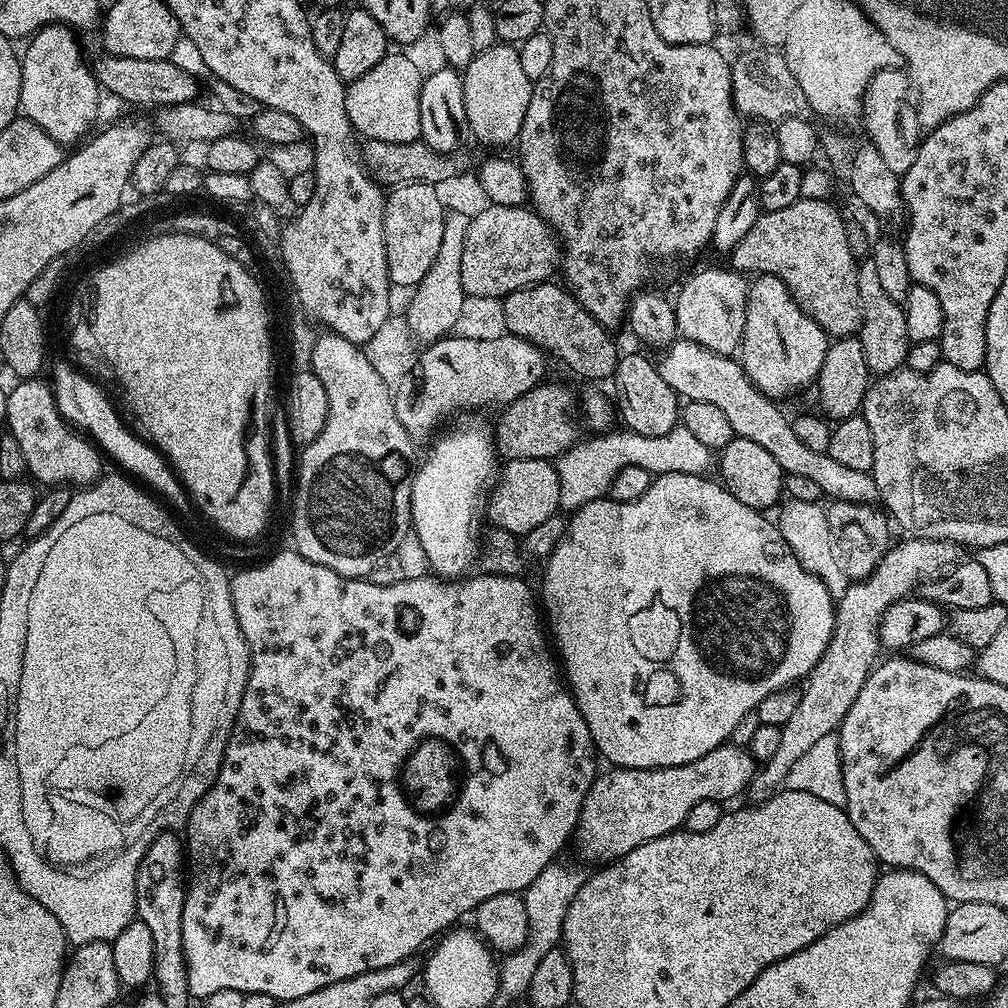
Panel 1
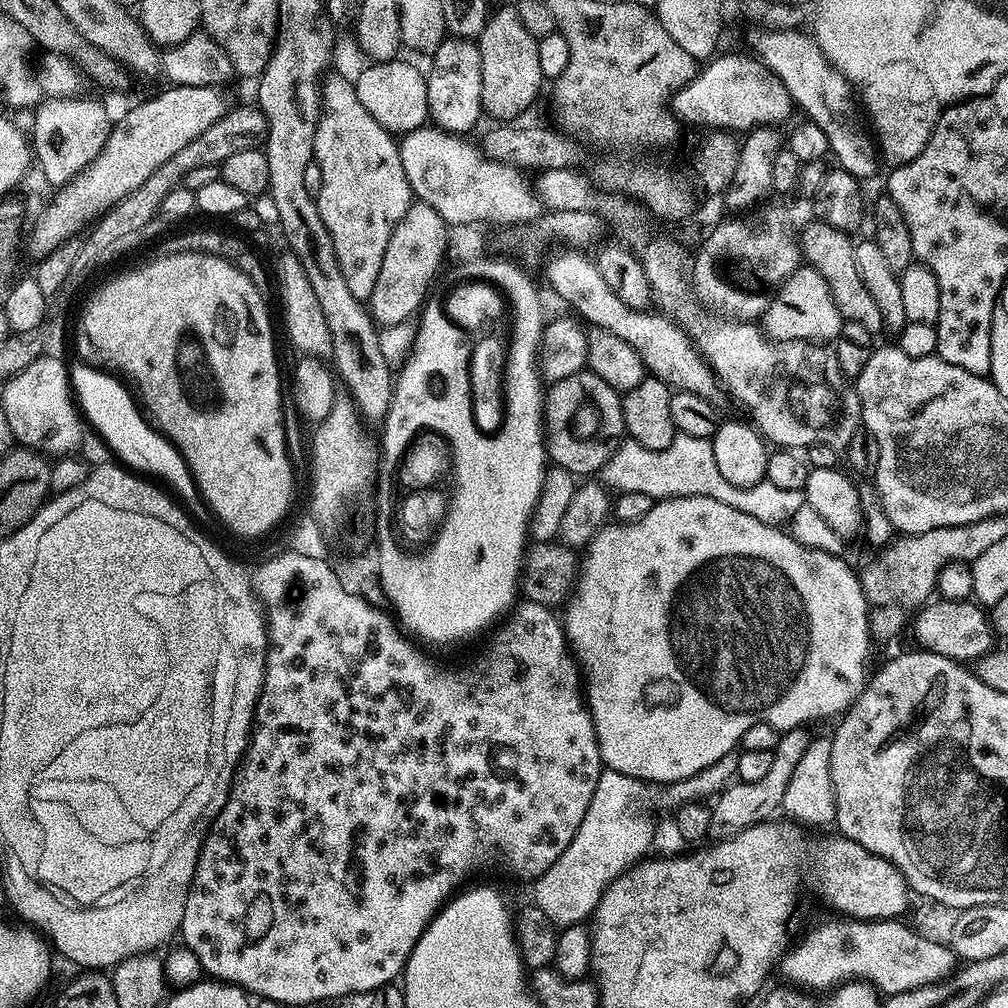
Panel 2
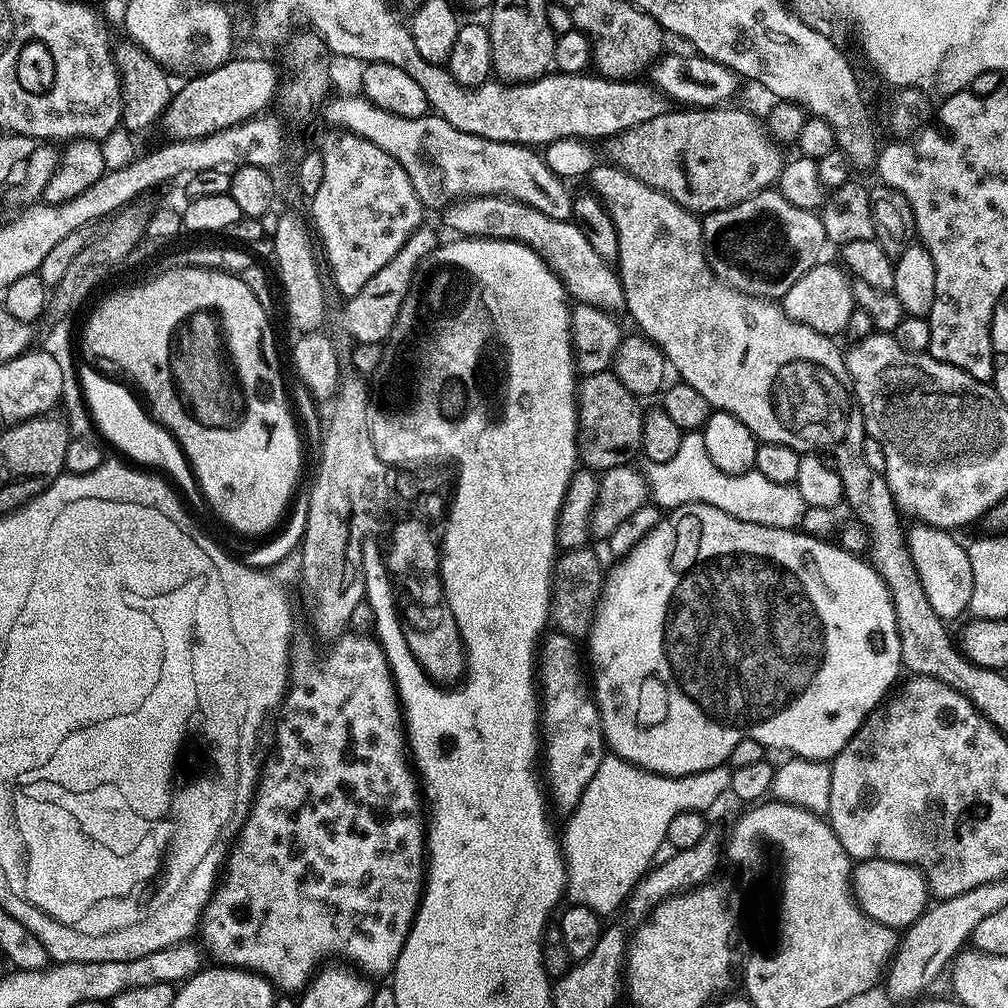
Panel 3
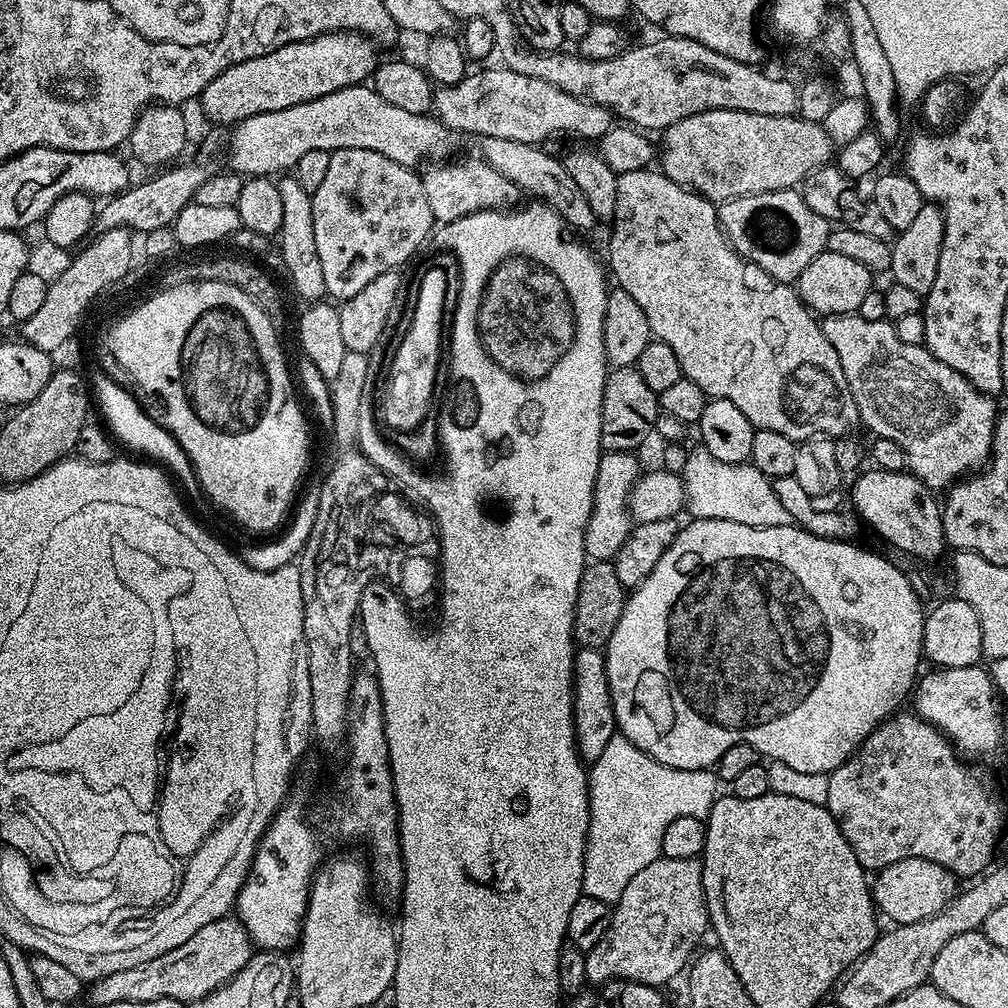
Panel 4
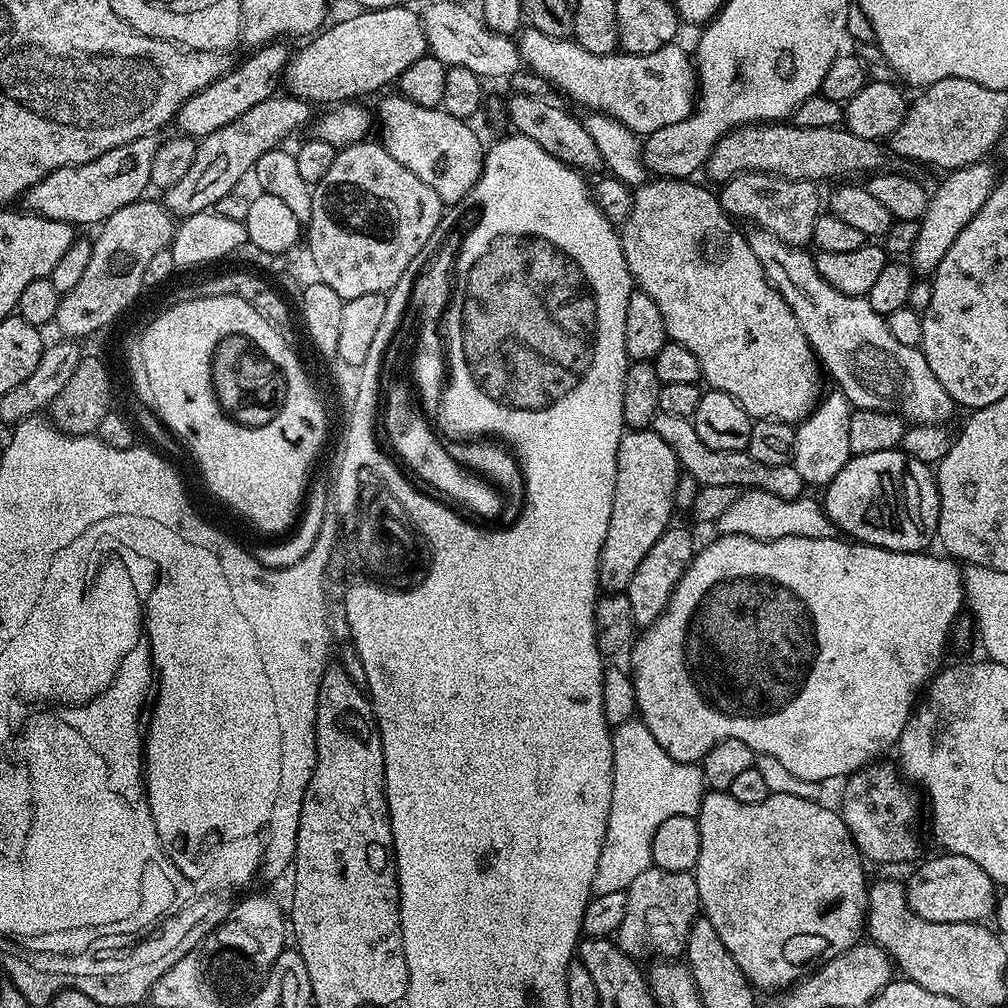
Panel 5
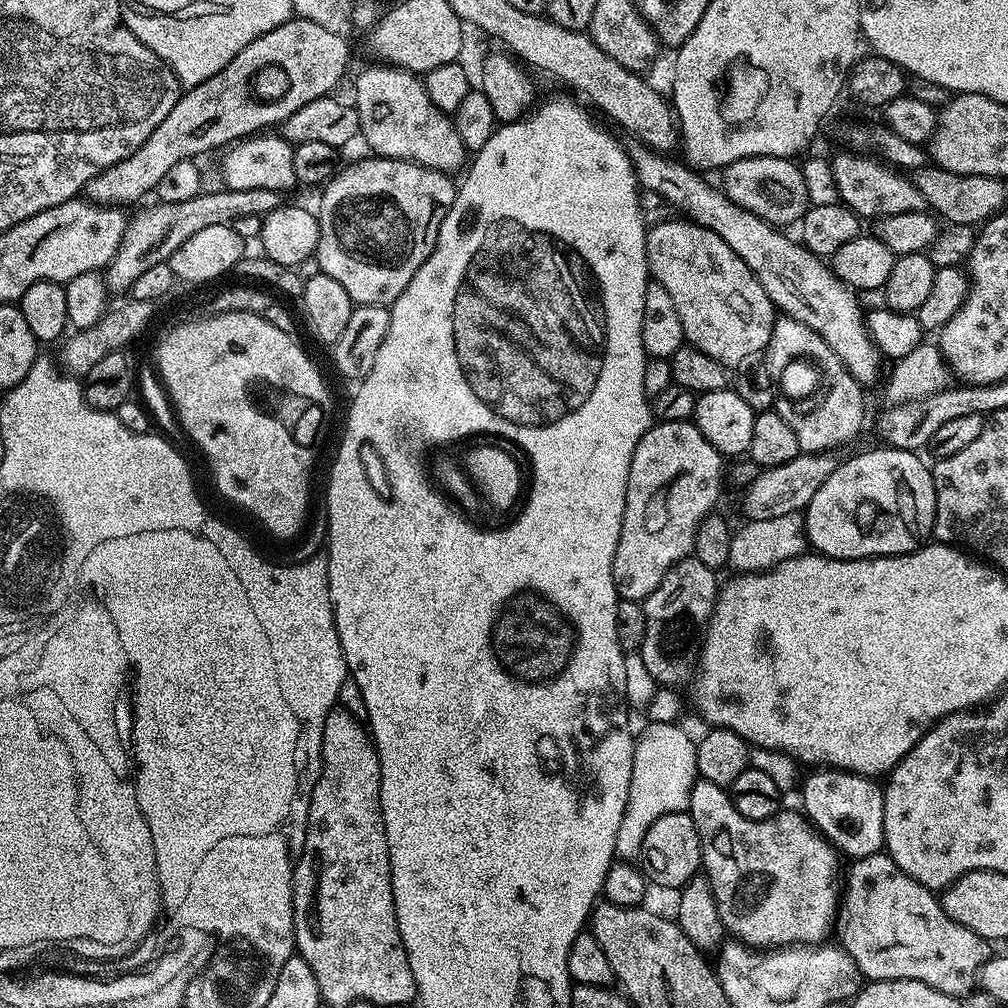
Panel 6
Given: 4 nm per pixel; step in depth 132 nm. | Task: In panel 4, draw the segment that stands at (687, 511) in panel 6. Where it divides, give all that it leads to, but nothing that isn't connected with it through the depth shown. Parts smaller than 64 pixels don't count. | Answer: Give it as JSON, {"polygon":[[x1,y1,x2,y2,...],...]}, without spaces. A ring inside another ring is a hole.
{"polygon":[[604,452,600,458,600,469,596,475,596,485,592,491,592,509,584,531,584,555,589,561,613,561,626,542,634,521,628,514,628,495,640,479,642,467,637,457,630,452]]}

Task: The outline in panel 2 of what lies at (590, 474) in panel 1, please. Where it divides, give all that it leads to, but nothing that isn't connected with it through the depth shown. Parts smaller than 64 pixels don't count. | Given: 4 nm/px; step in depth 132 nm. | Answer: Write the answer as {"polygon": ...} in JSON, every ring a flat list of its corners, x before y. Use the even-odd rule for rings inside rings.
{"polygon":[[679,434,669,448,662,450,646,450,646,446,638,441,625,439,616,453,604,463,598,476,605,488,617,493,641,492,650,494,653,501,667,500,669,496,709,496,718,502,726,502,726,506,734,506,734,510,742,510,742,514,758,518,758,522,777,526,787,525,798,508,806,503,803,492,782,490,767,478,753,488,730,486,730,482,726,482,718,471,718,462,714,462,711,440]]}

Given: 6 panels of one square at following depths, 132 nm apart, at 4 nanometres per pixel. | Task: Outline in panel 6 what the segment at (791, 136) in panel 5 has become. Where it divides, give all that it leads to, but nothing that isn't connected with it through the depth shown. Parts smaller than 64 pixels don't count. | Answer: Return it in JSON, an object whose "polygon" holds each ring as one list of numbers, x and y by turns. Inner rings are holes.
{"polygon":[[929,162,911,173,912,185,926,198,928,208,937,217,945,216,948,224,980,226,992,219,1005,207,1003,179,979,176,978,174,956,174]]}

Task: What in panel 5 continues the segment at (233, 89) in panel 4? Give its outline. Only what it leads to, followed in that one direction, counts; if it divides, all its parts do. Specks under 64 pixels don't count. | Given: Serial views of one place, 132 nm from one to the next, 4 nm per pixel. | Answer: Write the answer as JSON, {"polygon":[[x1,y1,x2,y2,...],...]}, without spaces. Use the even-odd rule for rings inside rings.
{"polygon":[[411,7,360,10,355,13,357,16,348,16,333,28,327,27,315,33,305,43,309,44,304,50,298,55,295,53,285,68,284,83,288,86,287,91,313,106,336,106,341,102,359,101,364,98,360,96,368,96,387,84,395,85,402,73,429,51,421,17,412,11]]}

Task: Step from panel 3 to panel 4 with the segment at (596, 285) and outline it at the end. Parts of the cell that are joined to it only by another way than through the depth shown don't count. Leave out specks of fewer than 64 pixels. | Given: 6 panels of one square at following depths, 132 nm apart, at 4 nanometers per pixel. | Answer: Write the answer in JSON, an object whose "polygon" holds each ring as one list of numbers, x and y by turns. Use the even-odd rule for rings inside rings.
{"polygon":[[483,158,475,159,464,160,461,164,444,162,439,166,429,167,432,169,423,173,426,202,430,205,430,214,437,225,449,224,475,212,504,210,521,203,522,190,517,184,494,170]]}

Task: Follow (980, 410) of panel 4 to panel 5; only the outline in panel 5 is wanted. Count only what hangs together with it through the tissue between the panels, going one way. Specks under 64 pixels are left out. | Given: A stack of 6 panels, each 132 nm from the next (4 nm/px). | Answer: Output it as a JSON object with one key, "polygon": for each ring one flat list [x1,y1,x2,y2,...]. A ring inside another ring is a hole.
{"polygon":[[753,227,747,233,750,250,754,250,754,258,762,266,766,278,778,290,778,294,790,306,794,318,798,318,798,326,802,334,806,334,808,345,816,354,823,371,832,375,835,387,852,405,853,409,865,408,879,412,894,412,897,416,912,424,944,424,952,416,954,405,950,394,942,390,942,382,934,378,934,370,930,370,930,362,926,362,924,353,919,347,902,346,890,335,888,321,874,310,870,310,870,302,863,296,847,296,830,286,822,274,818,274,813,253,800,246,787,244,773,232,765,228]]}

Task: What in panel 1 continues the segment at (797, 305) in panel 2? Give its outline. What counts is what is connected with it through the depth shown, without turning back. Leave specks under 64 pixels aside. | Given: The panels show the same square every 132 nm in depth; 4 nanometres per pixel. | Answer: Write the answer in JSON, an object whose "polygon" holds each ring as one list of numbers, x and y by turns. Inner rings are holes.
{"polygon":[[760,274,751,281,744,343,738,349,738,359,762,395,780,402,795,388,811,385,822,370,829,343,828,333,797,306,796,299,777,276]]}

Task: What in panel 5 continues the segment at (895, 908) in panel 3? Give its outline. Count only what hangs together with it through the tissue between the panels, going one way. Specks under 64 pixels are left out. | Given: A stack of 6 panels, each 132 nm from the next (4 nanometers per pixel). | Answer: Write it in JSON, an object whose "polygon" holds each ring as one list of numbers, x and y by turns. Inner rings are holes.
{"polygon":[[944,852,928,860,909,880,906,880,908,905,918,918,943,924,984,922,995,913,998,885,978,862,970,862,962,854]]}

